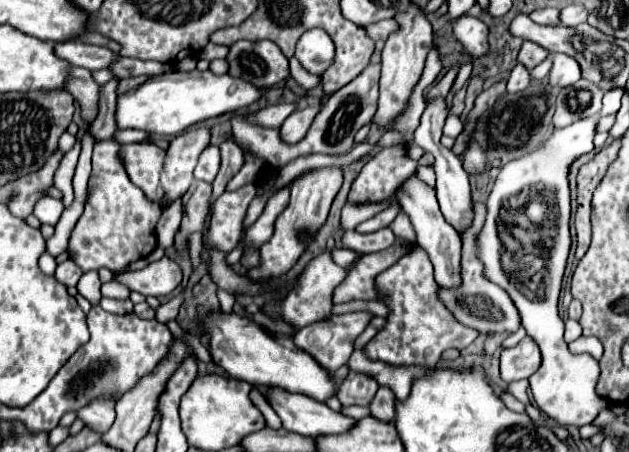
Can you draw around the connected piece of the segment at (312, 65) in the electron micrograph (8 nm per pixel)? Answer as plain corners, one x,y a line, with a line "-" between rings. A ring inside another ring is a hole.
312,29
300,37
296,45
296,59
308,73
322,75
334,63
334,51
336,47
328,33
322,29

